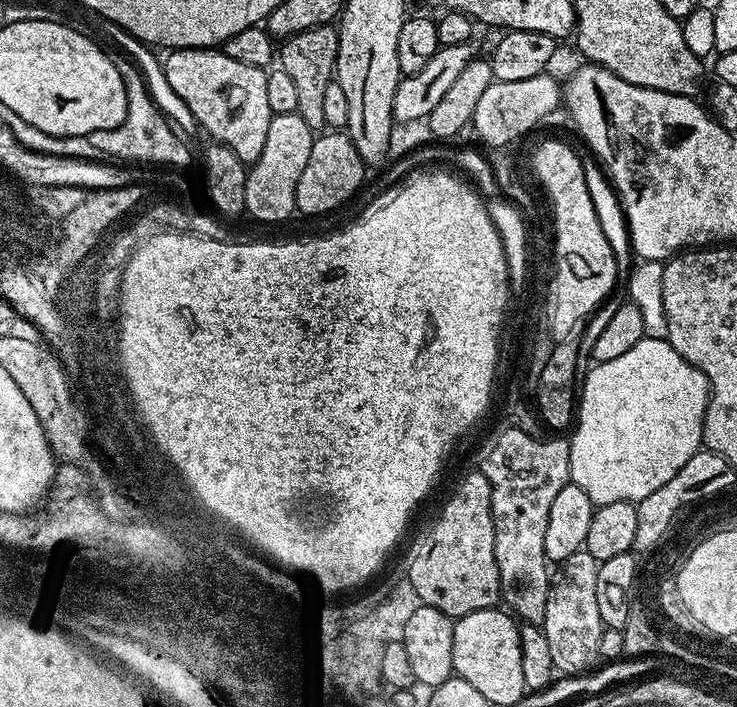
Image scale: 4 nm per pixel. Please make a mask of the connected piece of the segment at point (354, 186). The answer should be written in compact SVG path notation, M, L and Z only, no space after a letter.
M328 130L317 135L310 146L310 158L306 167L302 169L302 178L298 178L298 190L296 191L296 212L304 216L324 216L335 208L340 208L360 188L364 180L366 165L364 159L354 150L354 142L344 130Z

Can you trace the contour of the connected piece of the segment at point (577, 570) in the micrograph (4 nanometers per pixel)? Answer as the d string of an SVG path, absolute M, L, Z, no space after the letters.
M581 550L575 552L563 568L560 578L555 579L549 587L542 631L548 640L555 669L568 676L581 675L599 661L601 634L605 629L598 609L599 565L592 555Z

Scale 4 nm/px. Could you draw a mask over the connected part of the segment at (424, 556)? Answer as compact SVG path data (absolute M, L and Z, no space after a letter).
M478 470L452 492L444 504L436 525L409 559L409 580L421 605L442 614L459 618L474 610L497 607L500 600L498 562L494 558L494 534L490 484Z

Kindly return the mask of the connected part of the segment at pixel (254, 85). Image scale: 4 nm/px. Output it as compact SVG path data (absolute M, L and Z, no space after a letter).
M178 48L167 53L164 60L164 80L172 87L172 92L188 107L188 112L212 135L217 144L225 144L245 166L251 166L262 154L262 146L266 146L266 130L270 130L270 122L274 113L270 110L270 102L266 99L266 78L268 72L262 68L246 66L246 62L234 62L216 48Z

